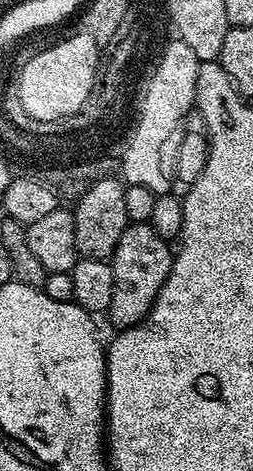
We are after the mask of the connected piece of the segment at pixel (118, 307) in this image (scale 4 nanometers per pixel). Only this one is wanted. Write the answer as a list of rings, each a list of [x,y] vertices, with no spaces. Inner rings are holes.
[[[132,222],[121,232],[121,240],[117,240],[117,248],[109,259],[113,268],[113,300],[105,312],[115,328],[136,326],[153,308],[171,271],[173,250],[167,246],[168,239],[145,222]]]

